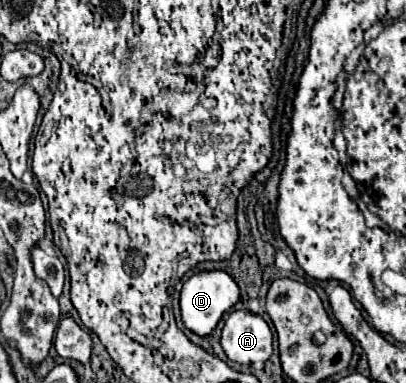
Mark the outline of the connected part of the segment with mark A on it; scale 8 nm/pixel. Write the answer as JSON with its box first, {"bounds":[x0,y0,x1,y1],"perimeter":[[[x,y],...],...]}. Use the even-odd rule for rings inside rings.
{"bounds":[221,310,273,366],"perimeter":[[[235,310],[227,316],[221,334],[221,346],[231,362],[241,366],[265,362],[273,352],[271,344],[271,330],[261,316],[247,310]]]}

